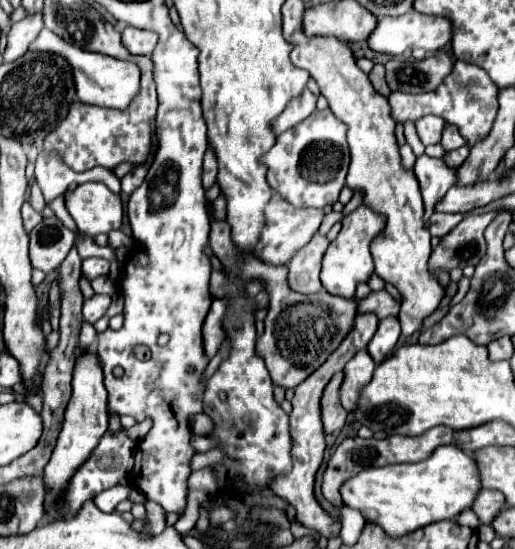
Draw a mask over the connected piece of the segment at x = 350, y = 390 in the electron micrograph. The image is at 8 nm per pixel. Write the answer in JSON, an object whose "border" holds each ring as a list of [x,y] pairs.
{"border":[[[367,350],[357,352],[353,360],[349,360],[349,364],[345,366],[345,380],[339,390],[341,406],[345,410],[351,412],[357,406],[361,390],[371,382],[373,372],[375,372],[375,362],[369,358]]]}

